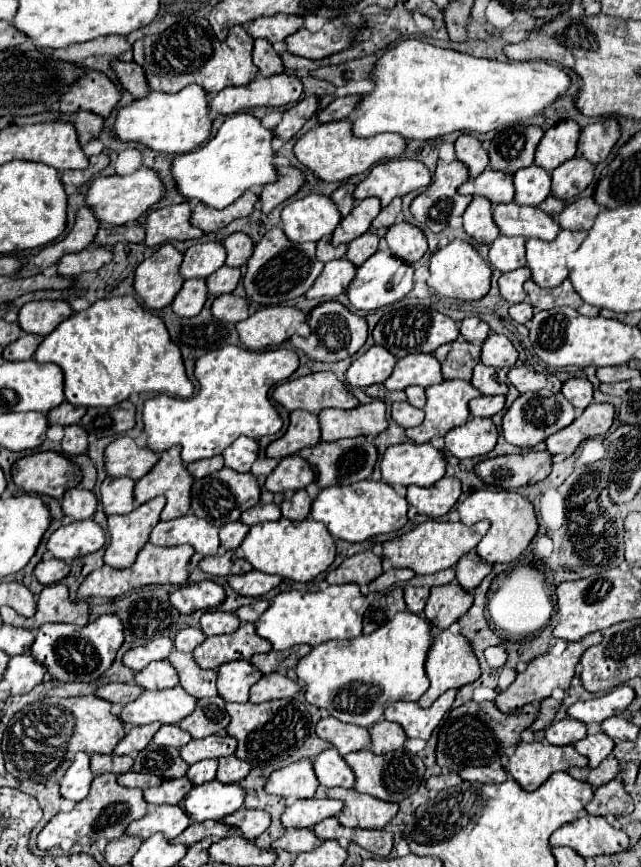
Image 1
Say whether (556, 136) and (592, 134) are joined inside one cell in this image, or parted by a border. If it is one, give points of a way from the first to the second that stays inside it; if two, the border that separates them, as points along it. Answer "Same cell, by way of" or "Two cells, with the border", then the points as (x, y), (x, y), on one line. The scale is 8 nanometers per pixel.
Two cells, with the border (576, 156), (576, 150), (578, 147), (578, 140), (580, 137), (581, 128)

